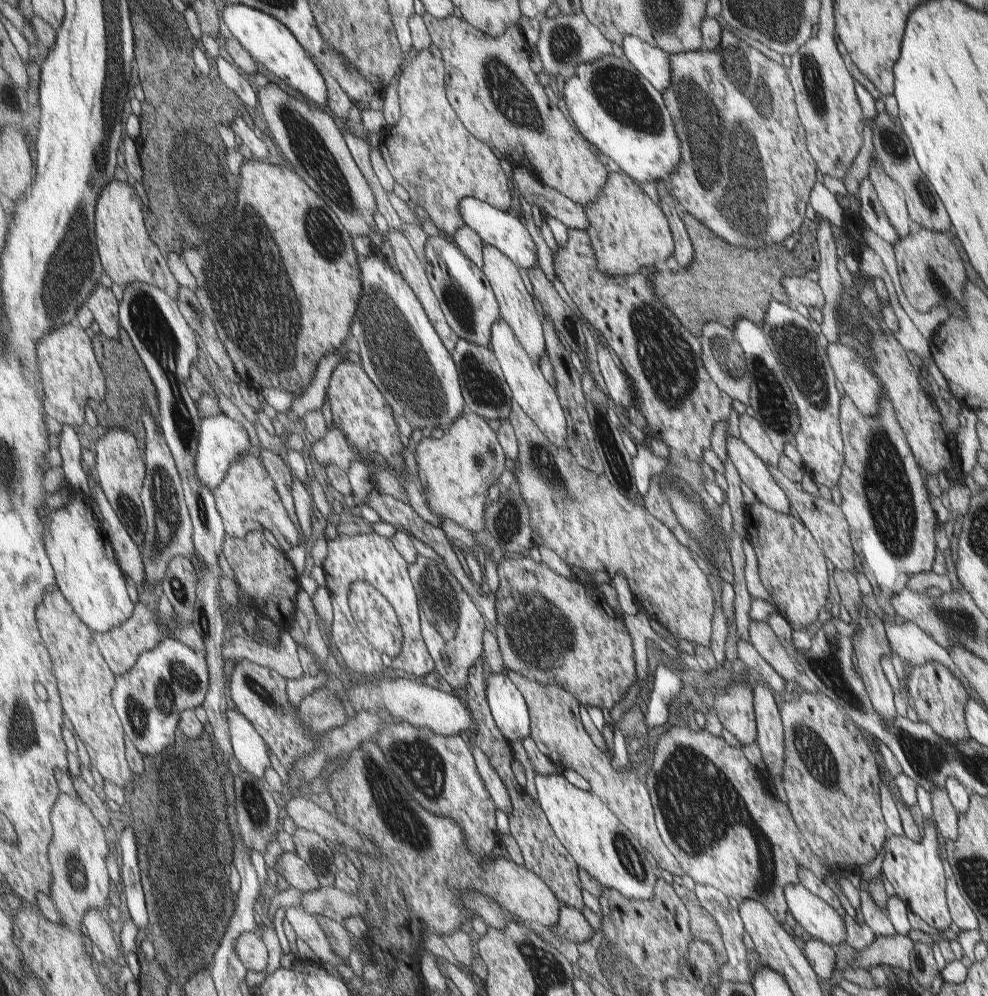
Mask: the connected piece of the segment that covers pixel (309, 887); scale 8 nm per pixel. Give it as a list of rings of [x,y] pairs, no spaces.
[[[284,851],[281,858],[277,860],[276,872],[286,880],[289,886],[297,888],[302,893],[321,889],[314,869],[298,855],[297,851]]]

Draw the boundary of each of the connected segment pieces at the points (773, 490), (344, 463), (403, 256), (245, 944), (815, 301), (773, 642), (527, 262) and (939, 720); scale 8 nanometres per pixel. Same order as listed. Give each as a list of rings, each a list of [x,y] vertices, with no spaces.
[[[727,434],[725,450],[741,482],[753,492],[757,501],[775,512],[789,513],[790,502],[787,496],[775,484],[775,479],[769,474],[767,465],[749,450],[745,442]]]
[[[333,424],[328,430],[327,436],[312,446],[316,460],[323,466],[327,464],[336,464],[345,472],[348,472],[352,461],[358,461],[361,456],[355,456],[345,432]]]
[[[389,228],[386,235],[401,278],[407,282],[411,292],[417,296],[433,330],[437,332],[445,350],[451,354],[458,336],[449,328],[435,295],[431,292],[423,264],[415,256],[401,229]]]
[[[244,932],[237,940],[237,954],[251,972],[265,972],[269,966],[269,950],[260,932]]]
[[[806,275],[785,276],[780,280],[785,296],[789,298],[789,305],[802,304],[806,308],[813,307],[821,310],[823,306],[823,294],[816,282],[813,282]]]
[[[751,621],[748,628],[749,647],[755,648],[757,654],[781,676],[783,682],[796,683],[804,692],[817,692],[815,684],[807,678],[806,671],[795,664],[785,648],[775,638],[769,624],[762,621]]]
[[[466,198],[461,202],[459,216],[463,219],[463,224],[467,224],[483,244],[494,246],[497,250],[502,251],[515,266],[523,267],[523,270],[530,270],[535,266],[535,262],[537,262],[535,244],[529,237],[523,223],[519,222],[516,216],[505,214],[505,212],[501,212],[501,210],[497,210],[476,198]]]
[[[925,662],[921,666],[915,665],[911,668],[909,678],[907,678],[907,690],[911,700],[913,700],[913,709],[918,720],[928,724],[939,738],[945,742],[962,746],[969,740],[964,720],[964,706],[968,694],[946,666],[941,666],[937,662]]]

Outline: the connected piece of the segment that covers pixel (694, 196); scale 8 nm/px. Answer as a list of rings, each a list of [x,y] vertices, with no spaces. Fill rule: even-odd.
[[[721,29],[720,43],[715,50],[708,51],[702,48],[691,52],[681,52],[681,54],[670,54],[668,59],[671,81],[661,93],[665,100],[666,109],[670,111],[671,122],[674,122],[674,129],[678,133],[682,156],[679,158],[678,166],[675,166],[666,180],[670,192],[681,204],[683,210],[687,214],[691,214],[695,220],[699,220],[699,224],[705,226],[719,240],[735,248],[758,250],[760,246],[772,244],[785,246],[783,241],[787,236],[792,236],[793,233],[799,235],[799,232],[807,232],[807,228],[803,226],[803,220],[807,218],[805,202],[807,202],[807,194],[813,188],[815,162],[813,162],[810,154],[805,152],[805,138],[803,138],[801,122],[799,122],[794,104],[794,92],[785,70],[779,64],[775,64],[772,59],[765,57],[759,50],[752,49],[727,29]]]

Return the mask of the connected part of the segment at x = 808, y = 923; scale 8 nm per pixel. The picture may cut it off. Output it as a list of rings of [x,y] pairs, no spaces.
[[[794,884],[786,889],[786,901],[795,922],[811,938],[828,945],[845,941],[843,919],[822,898],[817,898],[805,887]]]

